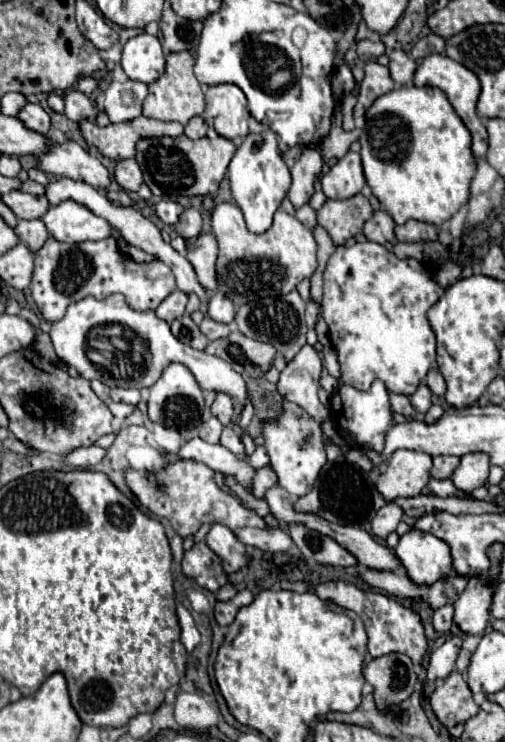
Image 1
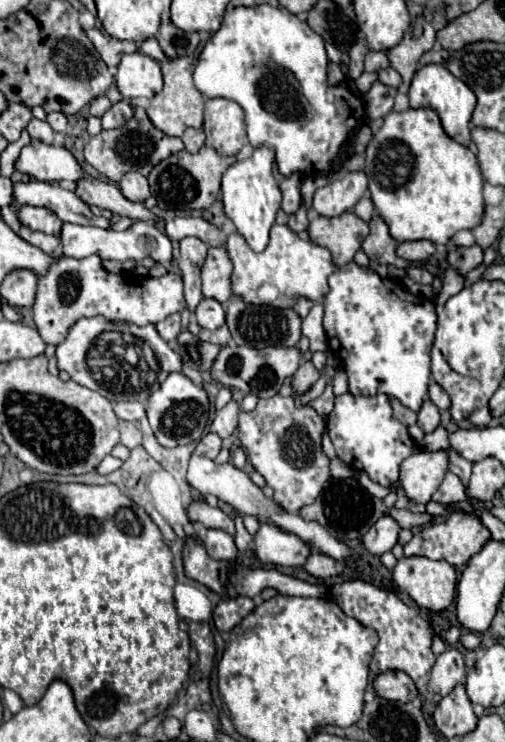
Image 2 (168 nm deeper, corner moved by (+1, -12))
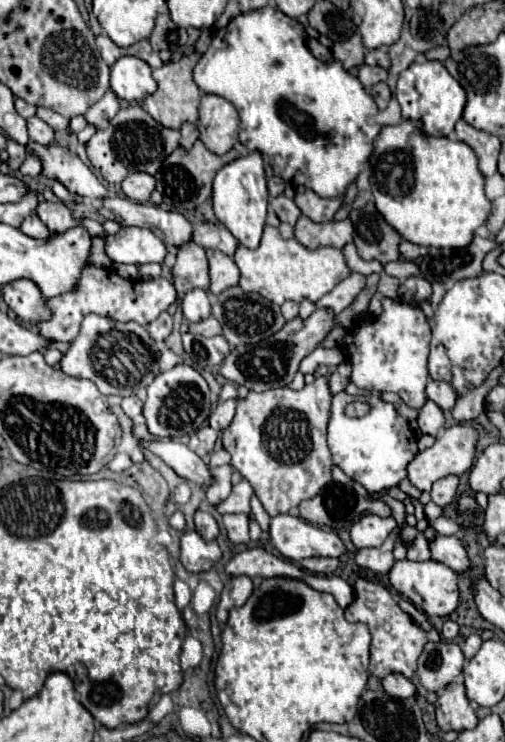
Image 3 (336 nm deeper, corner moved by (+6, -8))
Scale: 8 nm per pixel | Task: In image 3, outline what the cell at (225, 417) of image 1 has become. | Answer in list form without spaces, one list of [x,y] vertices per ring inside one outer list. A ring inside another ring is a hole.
[[[224,400],[224,402],[218,402],[216,410],[210,414],[210,426],[218,432],[222,432],[224,428],[230,426],[232,418],[234,418],[234,410],[236,410],[236,400]]]

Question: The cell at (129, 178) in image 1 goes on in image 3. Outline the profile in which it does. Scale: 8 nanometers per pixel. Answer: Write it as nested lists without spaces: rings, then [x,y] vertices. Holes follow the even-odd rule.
[[[132,172],[122,180],[122,192],[134,202],[146,202],[154,190],[154,176],[144,172]]]

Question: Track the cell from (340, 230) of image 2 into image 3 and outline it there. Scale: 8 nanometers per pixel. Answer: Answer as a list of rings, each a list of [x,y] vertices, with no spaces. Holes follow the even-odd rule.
[[[300,216],[294,226],[294,234],[296,234],[296,240],[306,248],[318,248],[318,246],[344,248],[346,244],[352,242],[354,228],[350,224],[350,218],[318,224],[306,216]]]

